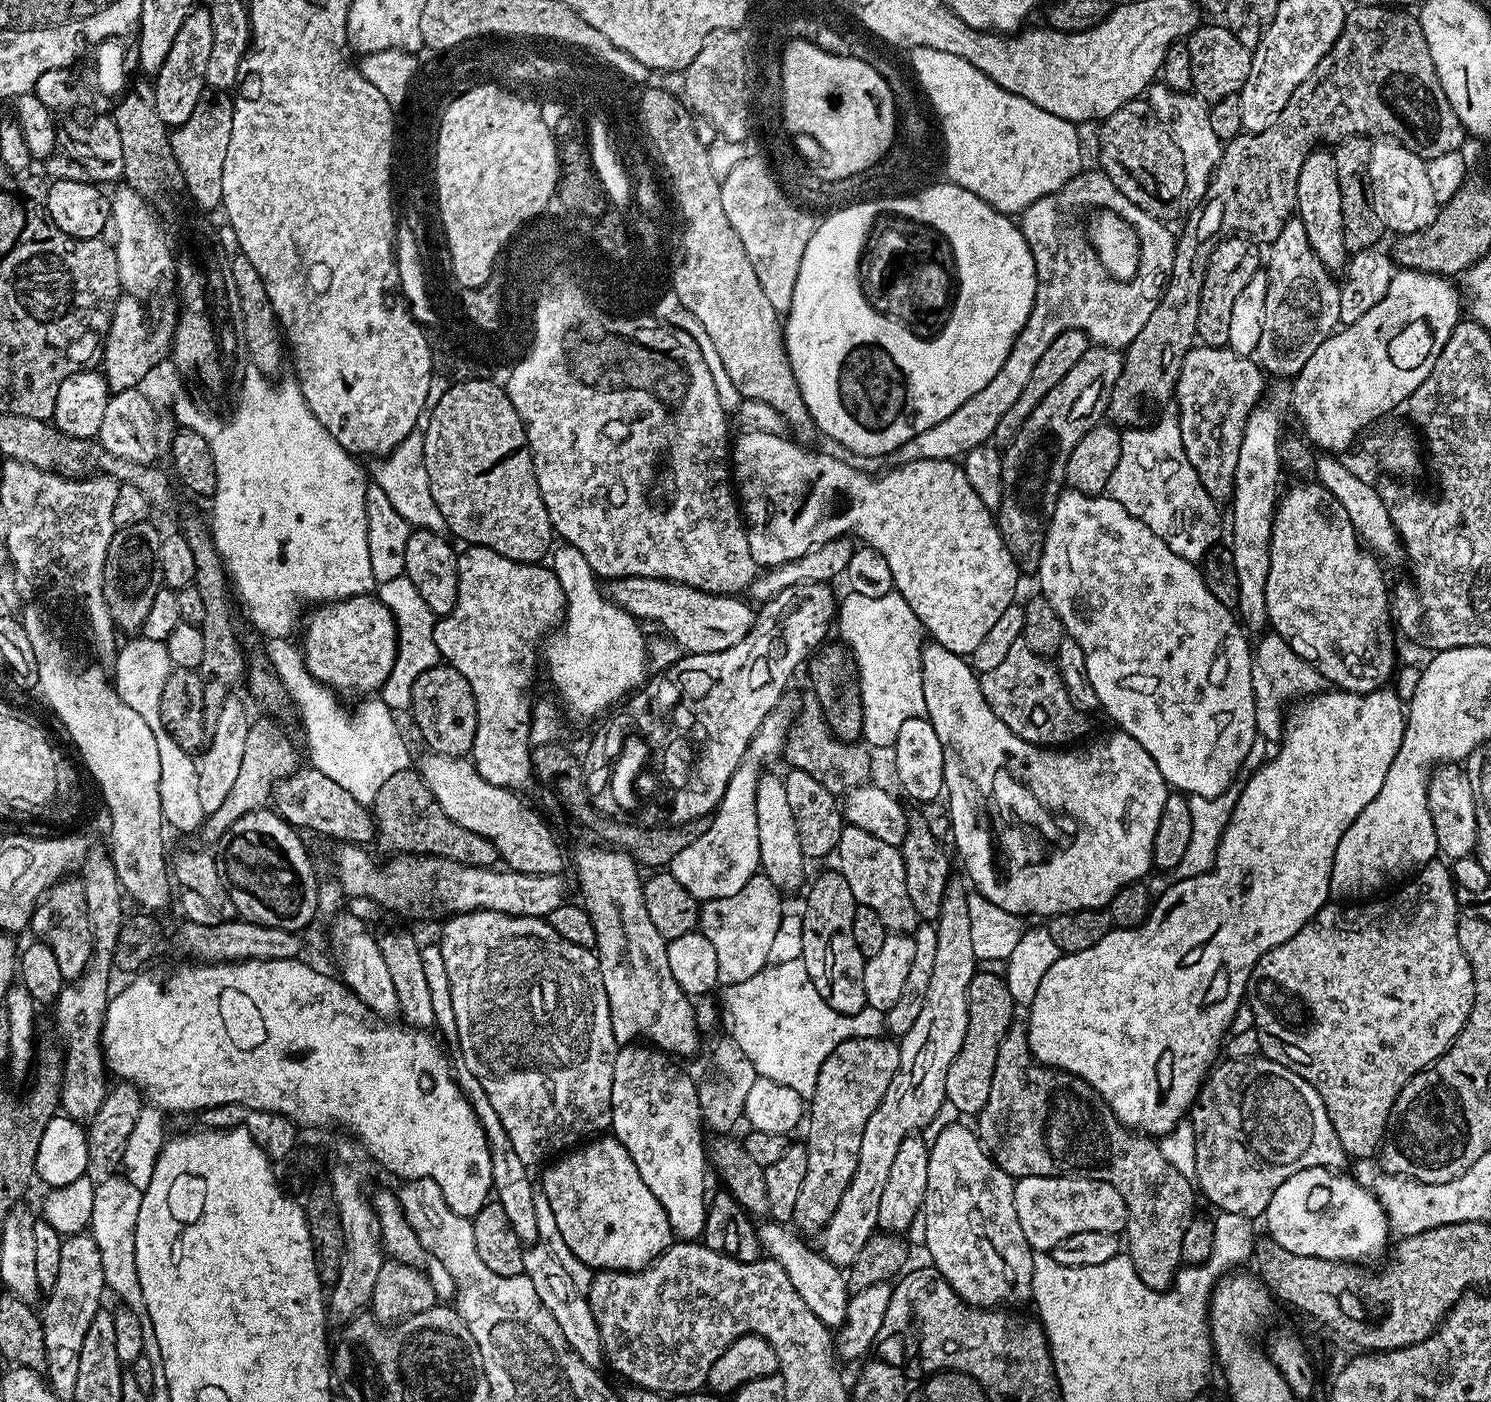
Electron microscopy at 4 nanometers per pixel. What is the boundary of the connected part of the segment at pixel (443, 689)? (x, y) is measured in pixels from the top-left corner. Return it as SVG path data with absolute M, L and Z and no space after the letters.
M441 662L434 665L426 674L414 682L412 691L412 720L416 723L416 728L420 731L422 739L428 743L427 751L438 756L462 756L467 757L474 746L474 738L478 730L478 706L474 702L474 690L458 670L454 670L447 662Z

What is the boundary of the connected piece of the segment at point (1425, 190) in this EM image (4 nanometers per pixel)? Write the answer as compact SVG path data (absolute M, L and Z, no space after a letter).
M1380 138L1373 143L1368 183L1374 210L1389 233L1421 232L1434 222L1438 205L1430 186L1430 174L1426 174L1426 162L1398 141Z

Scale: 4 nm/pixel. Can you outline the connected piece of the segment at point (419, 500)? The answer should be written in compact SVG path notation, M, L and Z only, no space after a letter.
M417 430L411 432L393 452L386 458L375 461L370 468L370 476L374 484L381 487L389 499L390 506L395 508L402 518L413 529L425 528L431 532L445 531L442 510L434 502L434 494L430 494L430 478L424 465L424 433Z

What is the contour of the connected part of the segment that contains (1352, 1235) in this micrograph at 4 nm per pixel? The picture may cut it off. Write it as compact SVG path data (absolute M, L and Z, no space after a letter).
M1330 1168L1293 1171L1270 1198L1266 1213L1267 1235L1276 1240L1278 1246L1294 1250L1294 1254L1314 1258L1368 1262L1364 1260L1372 1260L1380 1255L1383 1257L1390 1239L1383 1206L1363 1183L1360 1185L1358 1181L1340 1175L1344 1174Z

